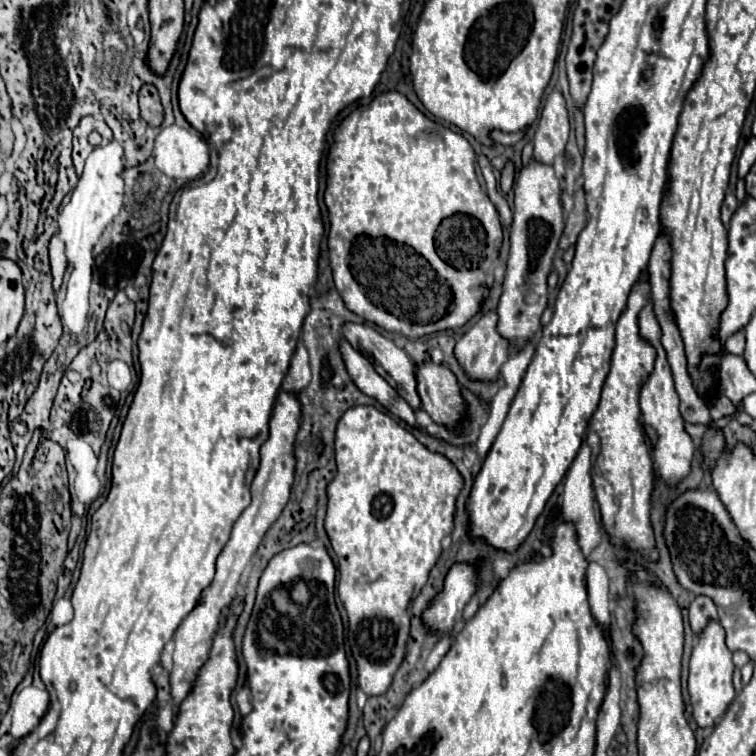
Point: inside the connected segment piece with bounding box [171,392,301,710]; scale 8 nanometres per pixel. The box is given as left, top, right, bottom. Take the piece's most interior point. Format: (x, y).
(270, 488)

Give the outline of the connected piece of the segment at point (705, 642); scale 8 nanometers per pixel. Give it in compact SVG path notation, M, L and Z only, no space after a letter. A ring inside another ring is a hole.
M709 620L707 626L699 632L689 660L689 696L693 706L693 718L701 728L715 726L715 722L725 714L725 710L733 702L733 670L735 666L731 662L731 650L725 644L725 630L719 624L719 620Z

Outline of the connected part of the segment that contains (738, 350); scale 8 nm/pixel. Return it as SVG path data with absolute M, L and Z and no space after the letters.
M743 332L733 334L733 336L725 342L725 348L727 348L727 352L729 352L729 354L743 356L743 350L745 350L745 334L743 334Z

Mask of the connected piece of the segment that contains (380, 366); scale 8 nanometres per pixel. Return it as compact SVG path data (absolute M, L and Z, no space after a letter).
M347 322L343 324L341 328L341 334L347 338L347 342L361 354L365 356L373 368L409 402L409 406L415 410L421 406L421 400L417 396L417 380L415 380L415 362L409 358L409 354L401 348L397 348L391 340L387 340L385 336L381 336L377 330L373 330L371 326L367 324L353 324L353 322Z

